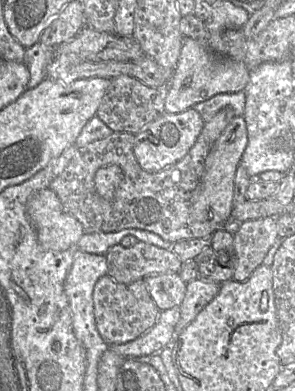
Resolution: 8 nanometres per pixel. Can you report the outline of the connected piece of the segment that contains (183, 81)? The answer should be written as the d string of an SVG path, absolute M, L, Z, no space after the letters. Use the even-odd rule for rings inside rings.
M184 37L177 66L167 86L165 113L181 113L217 94L243 91L249 81L249 72L243 62L219 57L203 41Z

